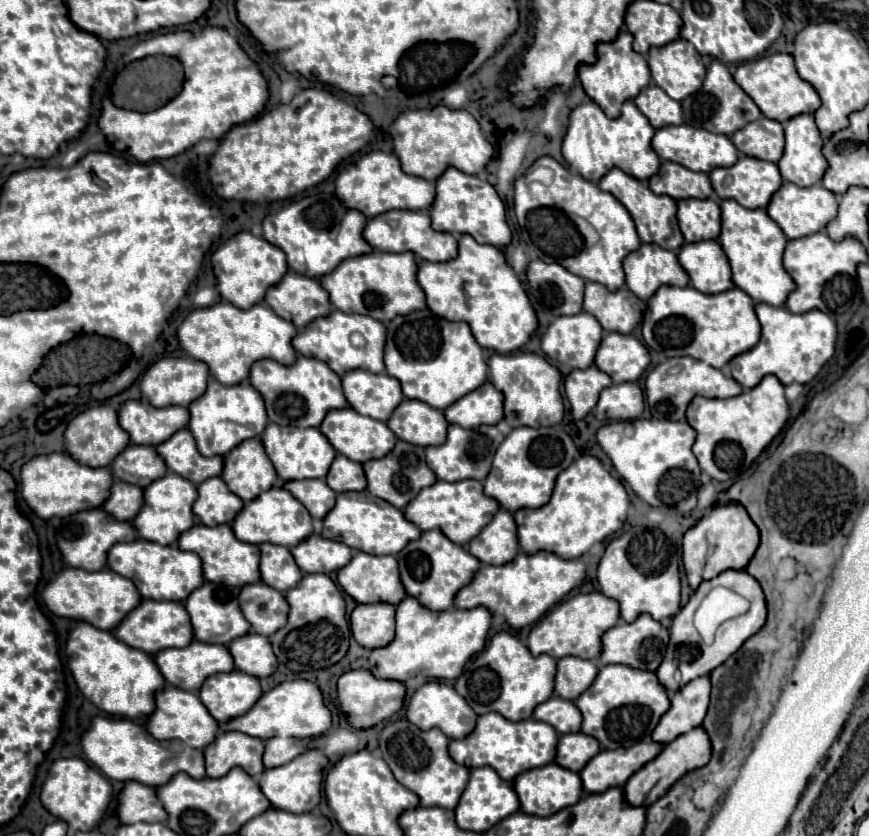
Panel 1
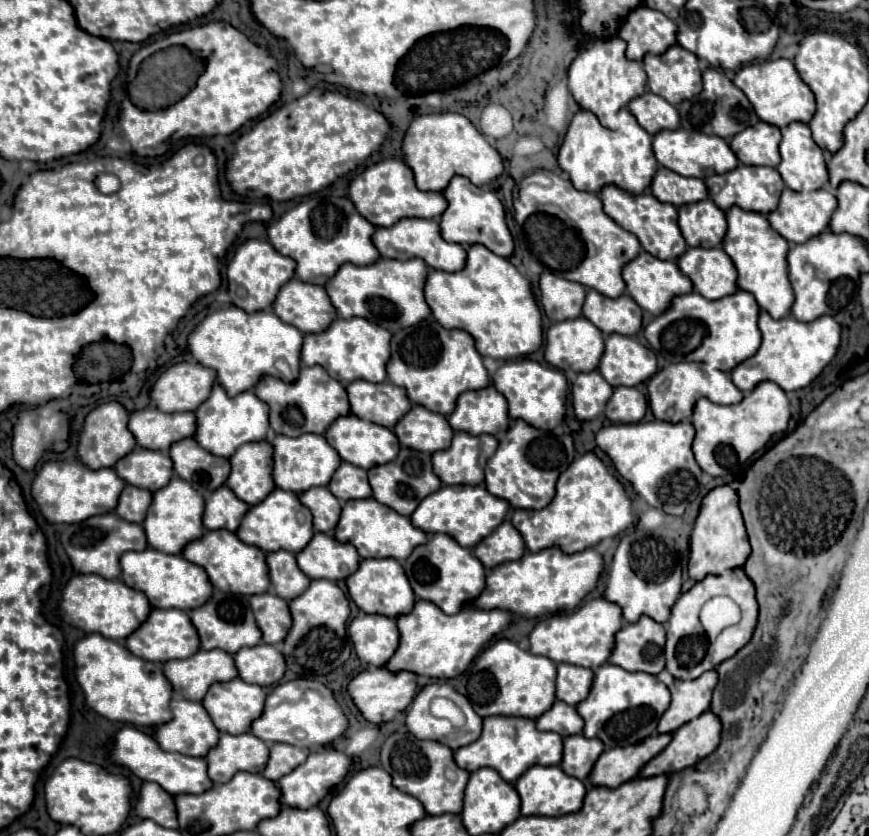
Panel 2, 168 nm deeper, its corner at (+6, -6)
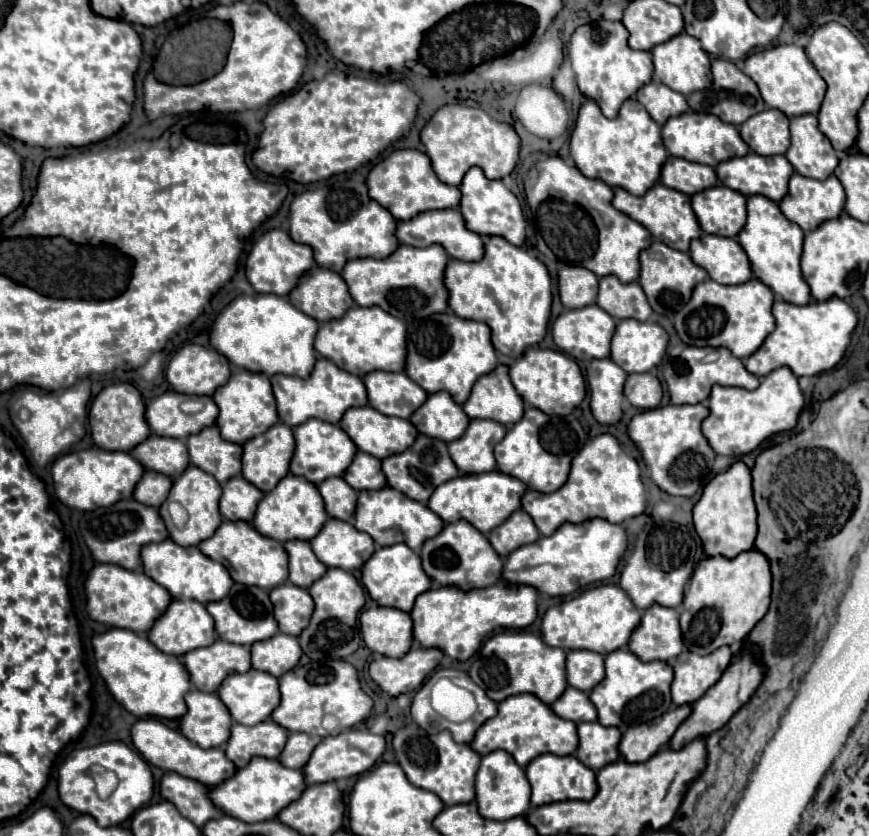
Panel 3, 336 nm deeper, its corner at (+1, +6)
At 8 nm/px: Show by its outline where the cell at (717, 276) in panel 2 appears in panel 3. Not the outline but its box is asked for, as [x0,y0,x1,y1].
[690,233,752,285]

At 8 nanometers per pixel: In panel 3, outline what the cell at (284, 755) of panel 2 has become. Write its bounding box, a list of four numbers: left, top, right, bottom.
[278,733,322,769]

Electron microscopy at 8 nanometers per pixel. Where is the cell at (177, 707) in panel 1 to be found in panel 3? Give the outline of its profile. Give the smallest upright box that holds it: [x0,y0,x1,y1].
[180,689,232,749]

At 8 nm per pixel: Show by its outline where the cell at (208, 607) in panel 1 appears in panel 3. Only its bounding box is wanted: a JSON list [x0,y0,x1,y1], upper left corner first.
[206,583,278,645]

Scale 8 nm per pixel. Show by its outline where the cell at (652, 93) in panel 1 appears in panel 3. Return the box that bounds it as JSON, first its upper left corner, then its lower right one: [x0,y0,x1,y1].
[636,81,688,125]

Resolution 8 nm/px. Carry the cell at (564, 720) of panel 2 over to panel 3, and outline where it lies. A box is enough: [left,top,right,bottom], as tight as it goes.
[550,687,596,723]

